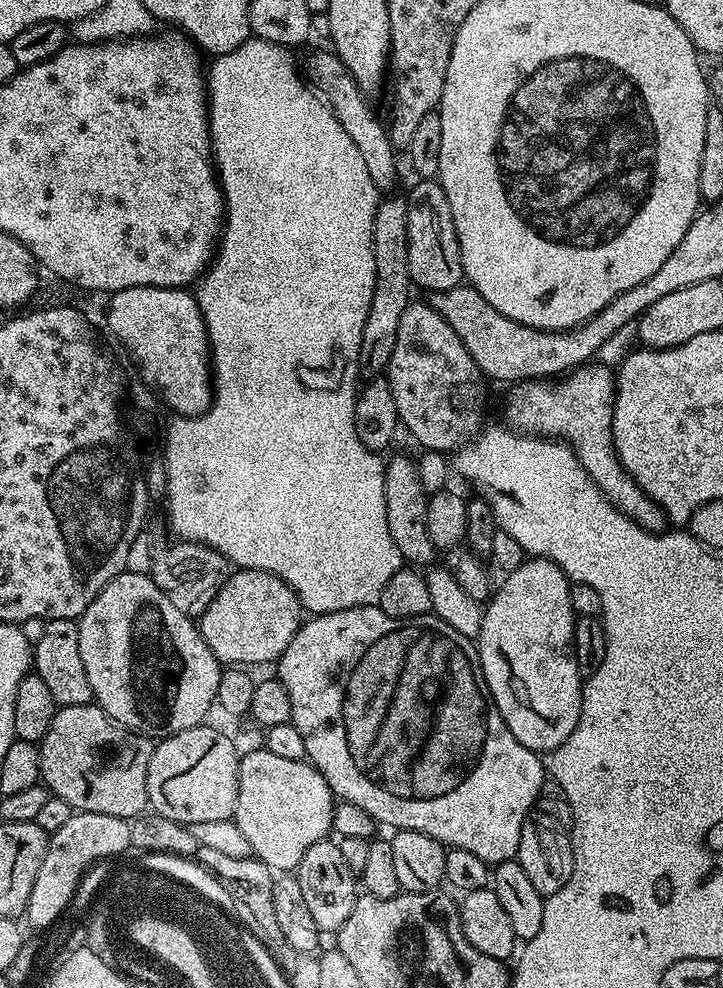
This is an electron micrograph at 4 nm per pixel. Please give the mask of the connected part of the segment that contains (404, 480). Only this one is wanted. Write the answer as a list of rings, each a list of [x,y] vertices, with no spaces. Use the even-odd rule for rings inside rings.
[[[396,456],[384,465],[384,497],[386,498],[386,526],[390,526],[390,538],[394,538],[394,546],[398,546],[401,561],[412,566],[431,565],[432,559],[437,559],[438,550],[434,542],[430,542],[430,530],[426,530],[426,510],[428,509],[429,493],[420,481],[420,469],[417,461],[408,456]]]

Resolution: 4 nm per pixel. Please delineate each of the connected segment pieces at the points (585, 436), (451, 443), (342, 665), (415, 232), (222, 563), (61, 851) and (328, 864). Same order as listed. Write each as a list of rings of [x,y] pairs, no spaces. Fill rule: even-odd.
[[[596,362],[589,363],[587,366],[576,369],[575,372],[567,373],[563,378],[548,379],[541,378],[538,380],[529,380],[527,382],[521,383],[519,386],[513,387],[516,388],[512,392],[512,401],[505,406],[504,412],[508,415],[507,423],[511,425],[515,431],[523,432],[525,434],[535,434],[537,436],[542,436],[545,438],[559,438],[561,441],[567,443],[568,447],[575,452],[577,458],[582,462],[582,466],[586,470],[586,474],[596,485],[602,490],[602,494],[606,499],[610,501],[611,504],[616,507],[622,514],[626,514],[634,523],[638,526],[642,526],[646,529],[647,532],[655,532],[657,534],[665,531],[666,528],[666,517],[664,511],[660,509],[657,504],[655,504],[645,492],[638,487],[635,482],[630,478],[630,474],[627,472],[622,465],[620,465],[620,460],[616,457],[616,447],[612,441],[612,415],[614,414],[614,406],[612,405],[616,401],[616,376],[613,373],[608,373],[606,369],[599,368],[596,365]]]
[[[408,303],[405,312],[402,313],[402,323],[398,325],[398,339],[394,341],[394,354],[390,354],[390,362],[388,363],[388,371],[386,373],[388,389],[394,394],[394,406],[398,406],[398,418],[400,419],[403,431],[405,428],[421,444],[419,446],[421,449],[430,452],[452,454],[463,448],[465,444],[471,444],[485,427],[484,384],[486,385],[486,377],[480,371],[480,367],[474,362],[474,358],[470,358],[470,350],[466,350],[466,346],[462,346],[462,338],[458,338],[458,334],[454,334],[454,326],[450,326],[450,322],[446,322],[446,318],[442,318],[442,314],[438,310],[434,310],[431,303],[416,303]]]
[[[367,604],[361,608],[321,612],[305,619],[294,634],[290,646],[286,646],[286,650],[280,655],[275,665],[275,675],[286,694],[290,694],[290,723],[296,727],[298,734],[302,734],[302,742],[306,745],[306,759],[326,778],[337,801],[366,810],[366,814],[376,819],[377,825],[389,824],[392,830],[421,832],[448,848],[470,850],[470,854],[478,854],[478,858],[495,866],[515,857],[518,838],[522,838],[522,822],[537,807],[545,791],[546,764],[537,753],[522,746],[522,742],[518,742],[518,738],[510,734],[479,667],[480,649],[473,637],[463,636],[439,617],[429,614],[399,620],[390,618],[390,614],[386,614],[379,606]]]
[[[436,180],[415,181],[409,192],[406,192],[408,201],[408,249],[410,250],[410,274],[413,285],[417,289],[425,288],[428,294],[445,292],[451,288],[457,288],[465,279],[460,247],[458,246],[458,234],[454,230],[454,214],[450,214],[450,202],[446,198],[446,190]]]
[[[192,541],[171,542],[172,544],[153,551],[151,578],[178,610],[182,610],[190,617],[198,618],[230,577],[232,566],[224,555],[218,554],[212,547]]]
[[[73,811],[70,822],[48,837],[42,866],[38,866],[38,878],[34,878],[34,890],[30,890],[30,898],[24,907],[23,923],[32,928],[50,927],[75,901],[78,882],[88,869],[101,861],[111,861],[120,856],[119,852],[132,848],[131,829],[129,821],[114,818],[114,814]]]
[[[325,838],[319,840],[314,846],[310,846],[310,850],[306,850],[306,854],[302,854],[302,862],[298,869],[299,891],[304,900],[305,910],[310,912],[313,923],[324,934],[335,933],[344,925],[346,918],[350,918],[350,910],[354,910],[354,902],[358,895],[357,877],[350,870],[350,866],[346,866],[346,858],[342,858],[339,843],[332,841],[331,844],[330,841],[331,839]]]

